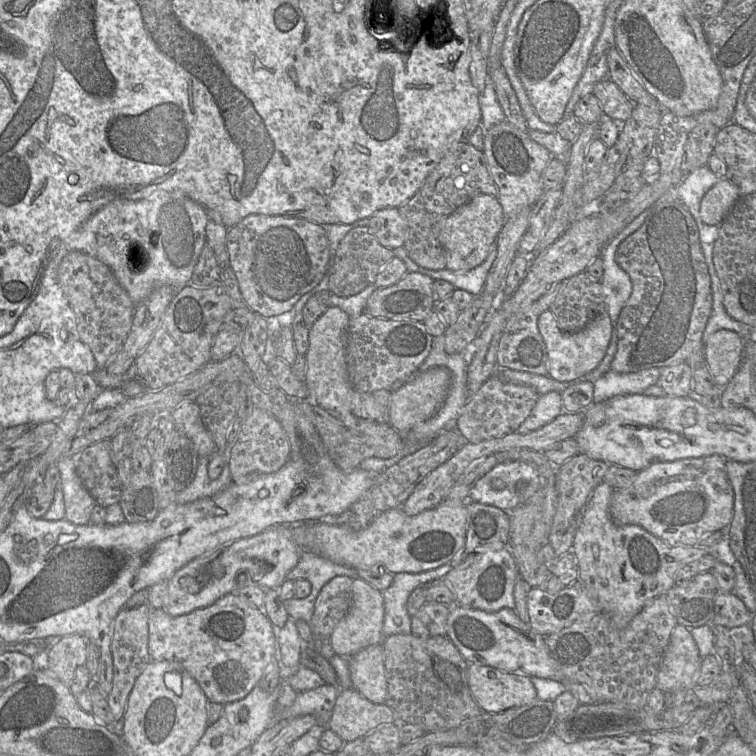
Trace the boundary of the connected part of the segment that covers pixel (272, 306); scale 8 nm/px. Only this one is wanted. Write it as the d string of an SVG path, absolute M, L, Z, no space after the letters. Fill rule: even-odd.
M248 215L229 228L226 248L247 306L271 321L289 312L304 294L316 287L329 265L324 226L304 218Z

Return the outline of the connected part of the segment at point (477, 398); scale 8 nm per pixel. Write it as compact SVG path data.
M493 374L475 394L470 395L461 414L454 422L454 428L469 443L478 443L516 432L531 413L539 396L530 387L503 381Z

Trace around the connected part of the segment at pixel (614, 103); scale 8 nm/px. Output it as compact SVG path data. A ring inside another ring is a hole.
M609 77L596 83L592 94L600 102L604 117L623 124L632 115L634 104Z

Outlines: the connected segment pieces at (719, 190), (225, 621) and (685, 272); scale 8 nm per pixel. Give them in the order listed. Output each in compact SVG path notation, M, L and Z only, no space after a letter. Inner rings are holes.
M729 176L721 178L703 196L700 217L707 225L719 226L740 198L737 183Z
M235 594L224 595L210 606L180 616L151 609L148 632L151 661L178 663L195 679L209 702L222 705L246 697L277 653L277 630L263 609Z
M670 194L649 209L643 224L618 246L615 260L629 275L632 293L617 320L617 351L610 371L633 373L687 362L703 347L703 333L712 312L711 279L696 222L685 204Z

